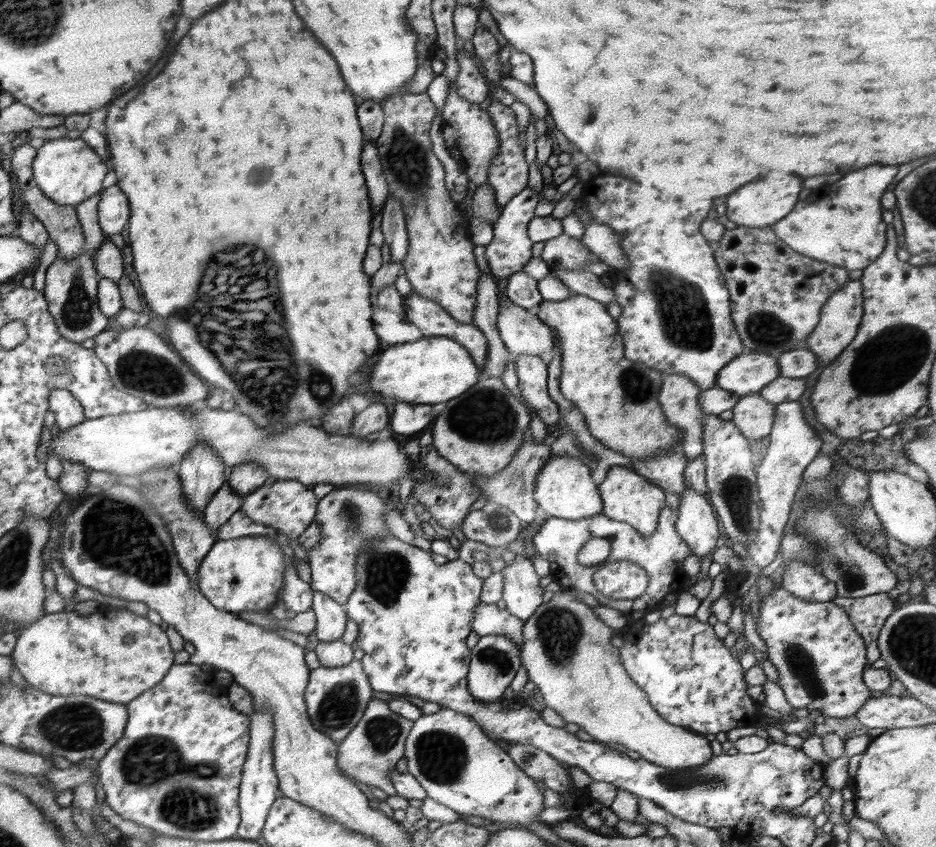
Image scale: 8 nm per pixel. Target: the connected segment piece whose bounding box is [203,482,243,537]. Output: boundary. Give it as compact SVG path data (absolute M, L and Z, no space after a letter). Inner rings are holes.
M227 482L216 492L213 500L204 508L203 516L206 526L210 528L212 536L216 537L222 524L228 522L228 518L237 510L240 510L243 498L232 493Z

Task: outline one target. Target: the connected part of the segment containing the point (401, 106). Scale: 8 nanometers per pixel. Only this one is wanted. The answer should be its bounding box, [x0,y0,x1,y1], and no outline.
[375,92,480,324]

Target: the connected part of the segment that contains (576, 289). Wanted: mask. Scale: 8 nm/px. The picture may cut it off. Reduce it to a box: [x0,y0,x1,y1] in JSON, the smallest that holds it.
[554,270,616,304]

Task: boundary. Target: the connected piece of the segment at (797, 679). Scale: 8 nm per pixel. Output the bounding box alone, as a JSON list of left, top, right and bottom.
[756,579,874,718]

